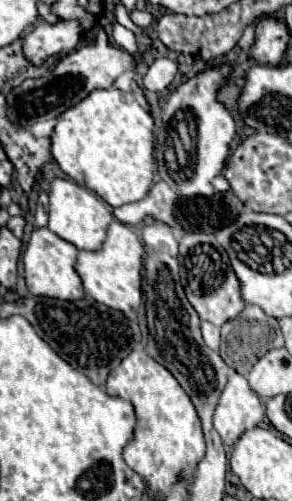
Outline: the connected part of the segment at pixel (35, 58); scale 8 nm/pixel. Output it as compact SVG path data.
M38 17L34 29L22 37L24 55L34 65L40 65L46 57L54 53L66 55L74 51L82 35L84 29L78 25L78 21L60 21L58 25L50 25L42 17Z

